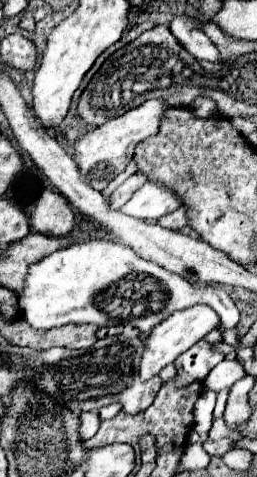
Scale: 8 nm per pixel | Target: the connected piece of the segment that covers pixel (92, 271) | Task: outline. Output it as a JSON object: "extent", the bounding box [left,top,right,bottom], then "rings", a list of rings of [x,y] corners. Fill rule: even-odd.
{"extent":[18,238,240,332],"rings":[[[94,238],[70,244],[32,264],[26,286],[18,292],[18,314],[38,330],[74,322],[96,326],[132,324],[142,332],[150,332],[154,324],[162,322],[172,312],[190,308],[192,300],[212,306],[220,314],[224,328],[234,328],[238,324],[240,312],[222,288],[198,288],[178,274],[142,260],[132,248],[118,240]]]}

